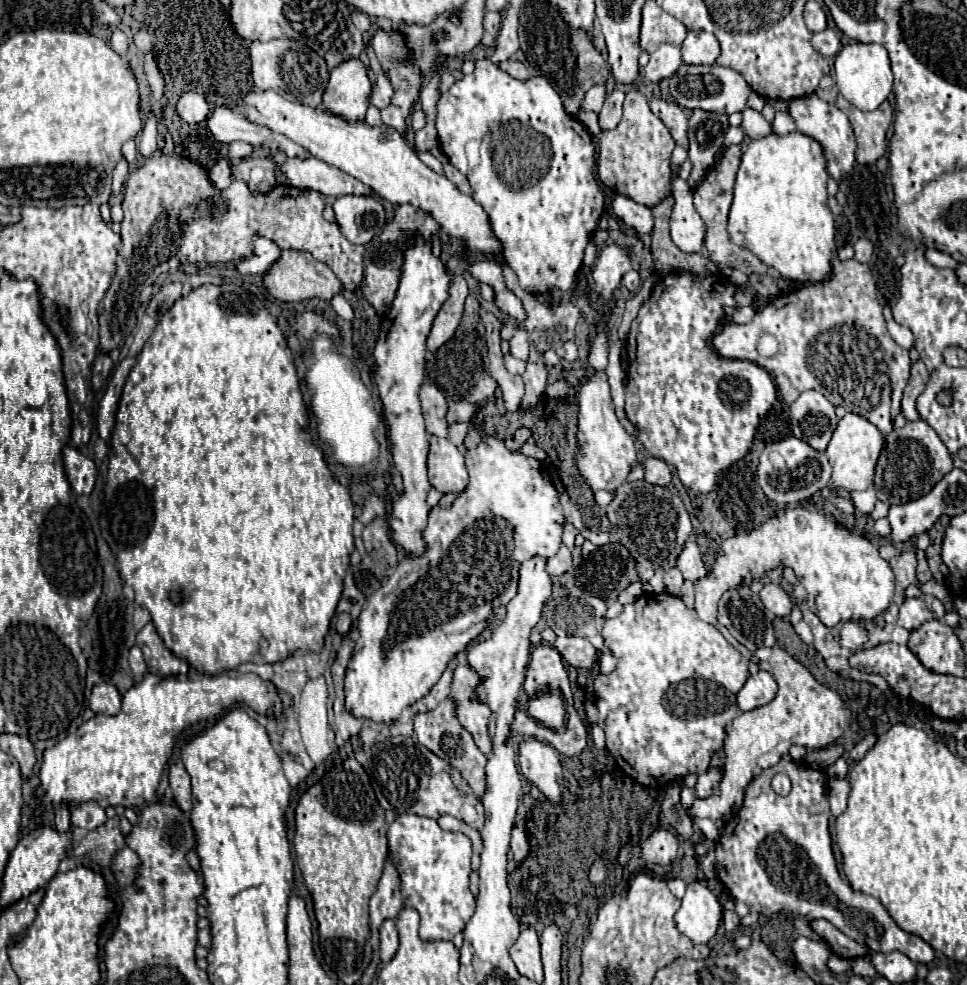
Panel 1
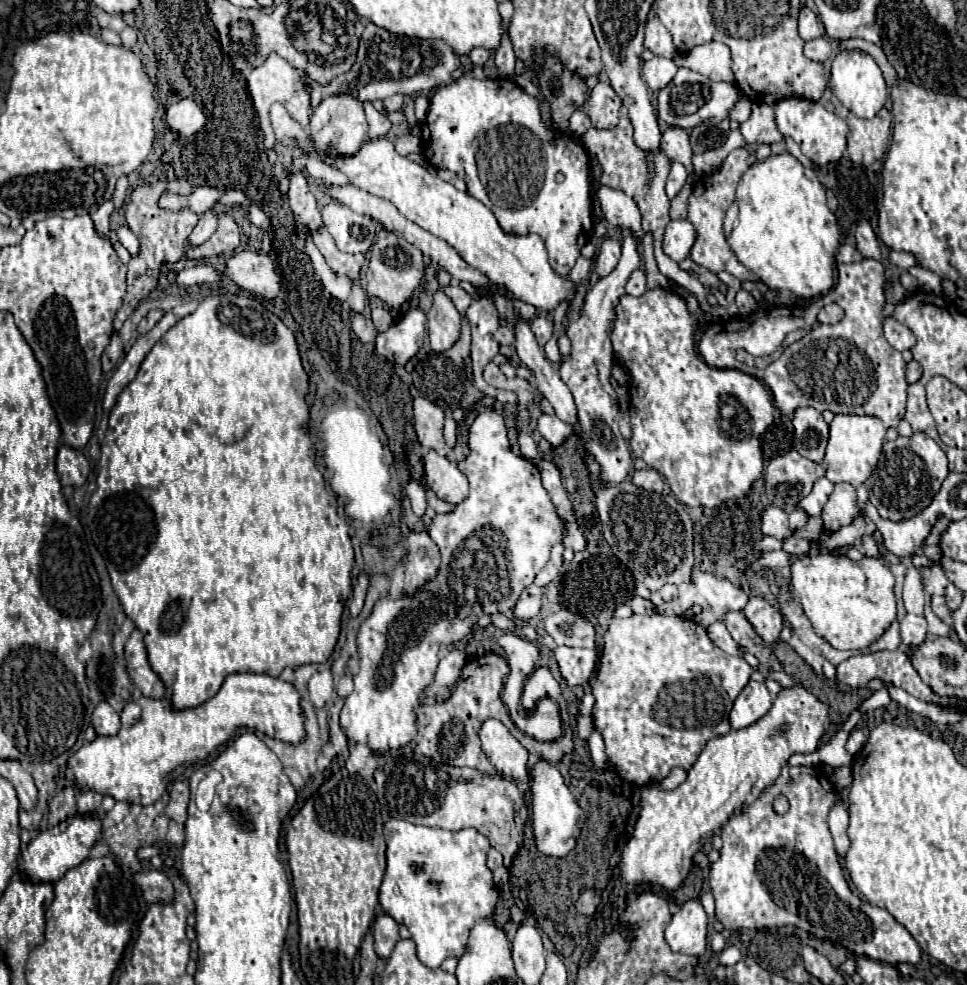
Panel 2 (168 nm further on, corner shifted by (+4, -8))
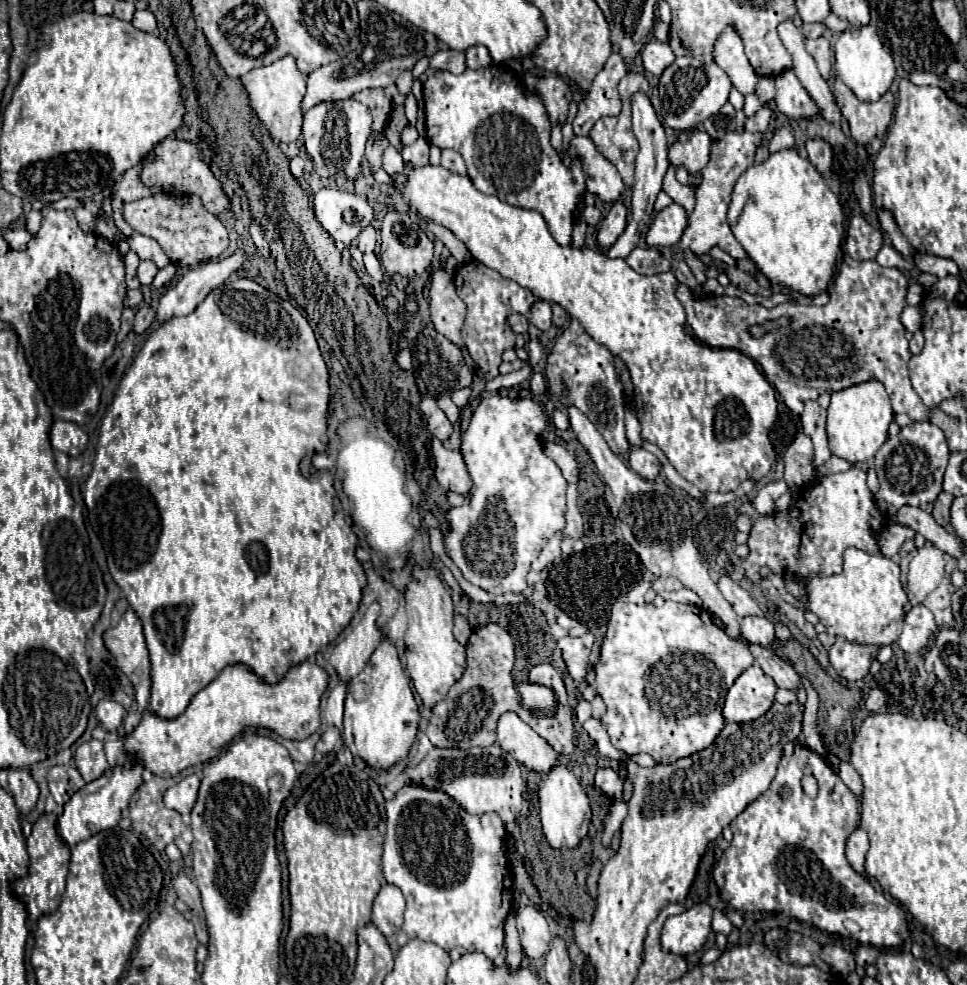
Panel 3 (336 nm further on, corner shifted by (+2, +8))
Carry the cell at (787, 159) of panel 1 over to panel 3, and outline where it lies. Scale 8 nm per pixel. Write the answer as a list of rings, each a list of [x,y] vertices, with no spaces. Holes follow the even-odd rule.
[[[779,150],[741,174],[731,196],[727,222],[737,242],[769,280],[805,296],[827,290],[845,234],[843,210],[825,178],[797,150]]]

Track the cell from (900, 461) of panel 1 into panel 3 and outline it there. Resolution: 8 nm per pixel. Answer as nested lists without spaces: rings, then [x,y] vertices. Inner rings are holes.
[[[913,422],[911,426],[901,428],[897,438],[887,438],[887,442],[875,454],[873,462],[881,486],[879,492],[875,494],[879,510],[885,514],[897,514],[899,508],[903,506],[931,510],[941,492],[947,460],[949,460],[947,440],[941,428],[937,428],[935,424]]]

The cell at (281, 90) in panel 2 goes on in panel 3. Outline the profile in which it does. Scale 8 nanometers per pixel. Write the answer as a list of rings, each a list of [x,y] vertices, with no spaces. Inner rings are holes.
[[[287,54],[287,56],[279,58],[279,60],[275,60],[273,64],[253,68],[241,80],[243,80],[245,88],[247,88],[253,110],[257,112],[259,120],[269,130],[271,138],[275,142],[283,142],[283,144],[297,142],[301,138],[301,128],[303,128],[301,102],[303,102],[303,96],[305,96],[305,74],[299,72],[293,56]]]

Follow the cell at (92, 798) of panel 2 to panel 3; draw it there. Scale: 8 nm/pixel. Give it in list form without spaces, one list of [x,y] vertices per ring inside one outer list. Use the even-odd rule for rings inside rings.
[[[89,740],[89,742],[81,744],[75,750],[75,760],[77,760],[77,770],[81,772],[85,782],[97,780],[109,768],[105,750],[103,750],[103,742],[99,742],[99,740]]]

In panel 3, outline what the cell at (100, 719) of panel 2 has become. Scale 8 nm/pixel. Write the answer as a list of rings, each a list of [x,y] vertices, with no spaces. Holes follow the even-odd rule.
[[[103,698],[95,706],[95,718],[105,732],[117,734],[117,728],[121,728],[121,724],[123,724],[123,716],[125,716],[125,708],[115,700]]]

